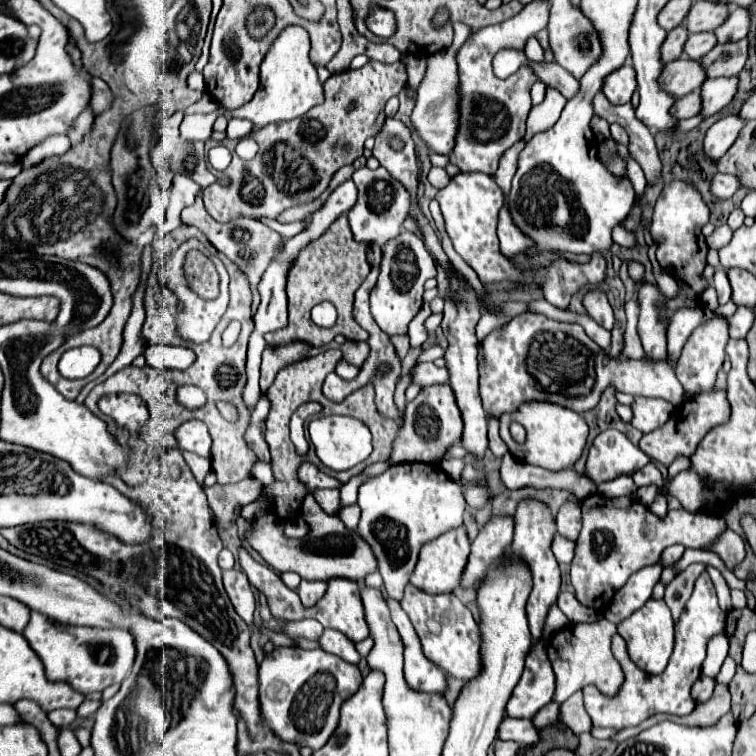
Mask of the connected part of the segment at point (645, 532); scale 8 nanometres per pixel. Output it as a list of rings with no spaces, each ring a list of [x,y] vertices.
[[[591,494],[581,502],[581,510],[583,528],[571,562],[571,584],[577,600],[597,612],[607,610],[615,592],[633,572],[659,562],[661,552],[667,546],[683,544],[685,548],[711,548],[727,530],[723,516],[669,510],[665,518],[659,518],[635,498],[605,498],[603,494]]]

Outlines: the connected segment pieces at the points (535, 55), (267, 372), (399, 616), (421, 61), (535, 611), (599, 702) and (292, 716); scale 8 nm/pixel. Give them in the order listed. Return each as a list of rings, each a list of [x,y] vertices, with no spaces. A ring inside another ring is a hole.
[[[537,38],[527,40],[525,54],[527,54],[531,60],[541,60],[541,62],[545,60],[545,56],[543,56],[543,48],[541,48],[541,44],[539,44],[539,40],[537,40]]]
[[[293,340],[285,346],[277,346],[277,348],[267,346],[263,350],[263,364],[261,364],[261,382],[259,382],[261,396],[265,396],[265,392],[269,390],[269,386],[273,384],[273,380],[281,368],[305,358],[309,354],[309,350],[313,350],[313,346],[303,340]]]
[[[387,598],[387,606],[393,616],[393,624],[397,626],[403,644],[405,644],[405,678],[411,688],[421,692],[447,692],[447,678],[439,666],[433,666],[431,660],[423,654],[421,642],[409,622],[409,616],[401,610],[401,602]]]
[[[409,54],[403,62],[405,62],[405,66],[407,66],[409,86],[417,88],[417,86],[419,86],[419,82],[423,80],[423,74],[425,74],[425,58],[419,58],[419,56]]]
[[[535,499],[522,500],[517,506],[514,518],[515,534],[509,552],[515,558],[521,558],[529,566],[531,576],[533,576],[533,590],[527,600],[527,618],[529,618],[529,630],[533,636],[533,646],[535,646],[543,636],[547,612],[553,604],[557,604],[557,594],[561,592],[561,572],[559,572],[557,560],[551,552],[551,538],[555,534],[555,524],[553,524],[553,518],[547,508],[547,526],[545,526],[545,506]]]
[[[703,572],[695,582],[695,590],[693,590],[689,602],[685,604],[685,610],[681,612],[679,620],[675,622],[675,650],[673,650],[673,656],[671,656],[665,672],[653,676],[653,674],[645,674],[643,670],[639,670],[635,666],[635,662],[629,658],[627,648],[621,648],[621,636],[615,634],[613,636],[613,654],[619,660],[619,664],[623,666],[625,684],[623,684],[623,690],[615,698],[603,698],[603,694],[599,694],[599,690],[595,686],[583,688],[585,710],[591,716],[593,726],[621,730],[627,726],[637,726],[639,722],[647,720],[649,716],[653,716],[657,712],[667,712],[667,714],[677,714],[677,716],[689,714],[695,708],[695,700],[691,698],[691,686],[701,674],[701,664],[705,660],[707,642],[725,630],[725,618],[727,618],[727,614],[721,612],[721,608],[717,604],[713,582],[711,582],[709,574]]]
[[[281,646],[263,658],[259,664],[259,708],[267,728],[285,742],[297,746],[309,746],[311,750],[319,750],[329,736],[335,732],[339,722],[339,706],[353,696],[363,682],[363,676],[355,664],[343,662],[339,656],[327,654],[319,648],[303,650],[299,646]]]

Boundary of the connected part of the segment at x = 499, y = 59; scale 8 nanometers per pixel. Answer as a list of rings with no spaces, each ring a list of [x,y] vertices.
[[[503,50],[495,56],[495,62],[493,62],[493,72],[495,76],[499,78],[507,78],[511,76],[515,70],[519,70],[519,66],[523,62],[531,62],[525,54],[519,54],[519,50]]]

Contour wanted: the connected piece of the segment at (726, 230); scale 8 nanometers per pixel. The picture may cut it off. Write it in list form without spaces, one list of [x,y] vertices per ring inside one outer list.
[[[723,224],[707,238],[707,244],[709,244],[709,248],[723,248],[731,242],[731,238],[733,238],[733,230],[727,224]]]

